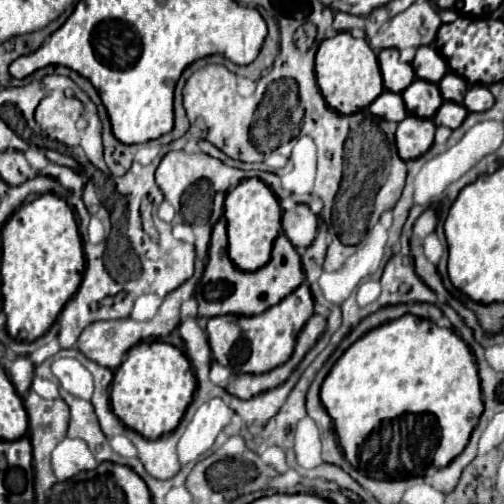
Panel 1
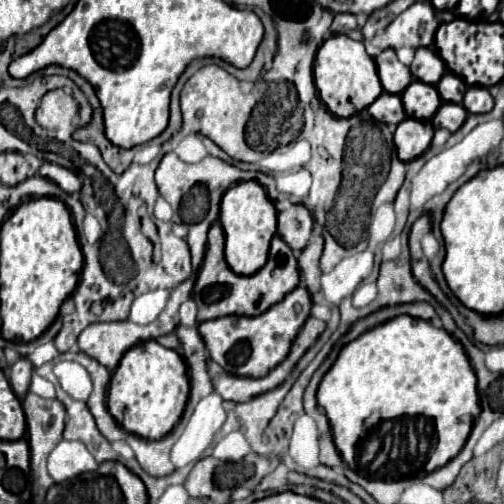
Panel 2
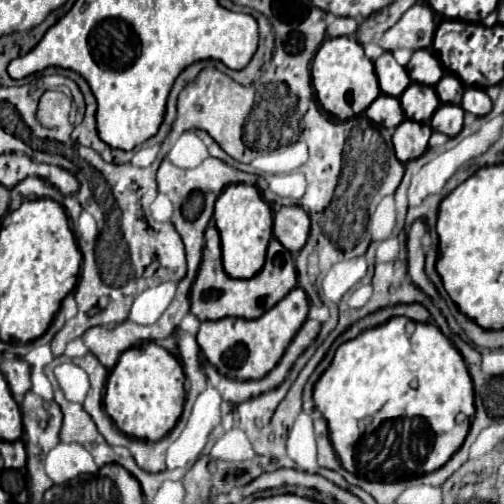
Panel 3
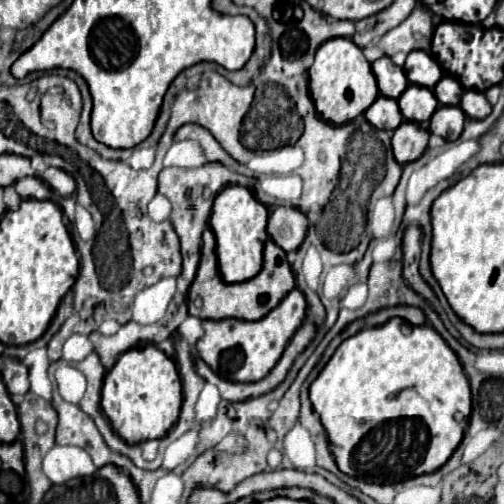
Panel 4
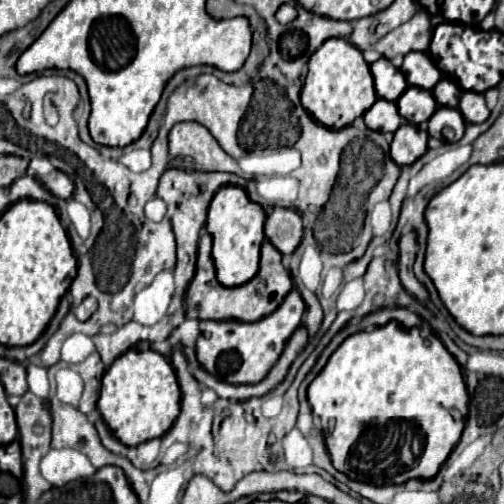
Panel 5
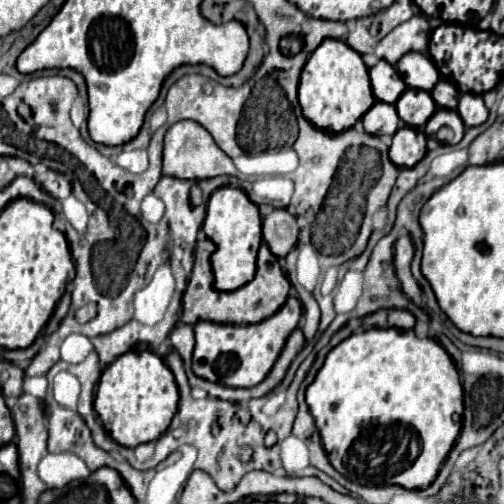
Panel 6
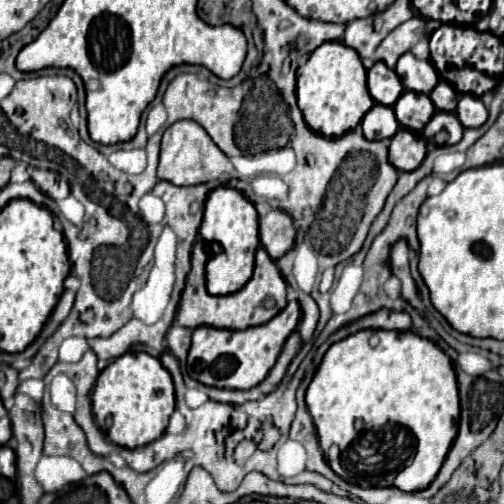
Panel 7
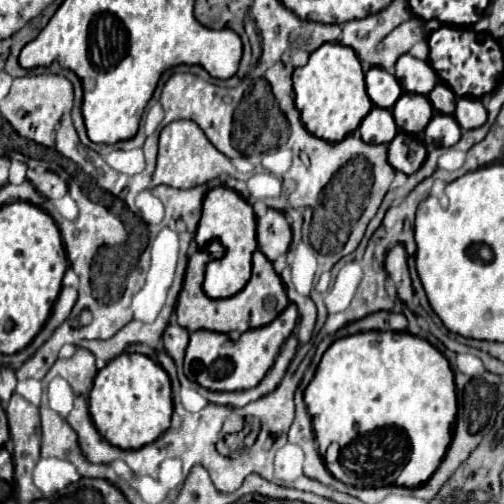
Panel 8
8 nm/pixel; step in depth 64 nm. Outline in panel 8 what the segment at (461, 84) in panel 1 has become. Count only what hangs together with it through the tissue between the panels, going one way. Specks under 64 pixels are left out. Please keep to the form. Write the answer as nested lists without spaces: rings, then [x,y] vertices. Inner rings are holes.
[[[438,84],[430,94],[428,94],[432,106],[436,112],[442,112],[442,114],[452,114],[454,108],[456,108],[456,100],[458,96],[452,92],[452,88],[448,88],[448,84]]]

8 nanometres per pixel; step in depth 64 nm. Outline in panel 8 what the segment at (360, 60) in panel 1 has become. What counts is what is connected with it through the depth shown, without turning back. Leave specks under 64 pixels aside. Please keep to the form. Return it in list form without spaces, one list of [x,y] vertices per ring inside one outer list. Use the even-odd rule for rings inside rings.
[[[338,42],[322,44],[310,54],[306,66],[294,70],[294,94],[306,130],[328,142],[346,138],[372,110],[372,100],[366,94],[364,72],[356,52]]]

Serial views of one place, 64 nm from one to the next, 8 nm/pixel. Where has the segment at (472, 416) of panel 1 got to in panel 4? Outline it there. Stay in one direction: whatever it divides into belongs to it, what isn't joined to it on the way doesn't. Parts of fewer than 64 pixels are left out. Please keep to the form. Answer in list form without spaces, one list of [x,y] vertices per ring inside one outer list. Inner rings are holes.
[[[392,318],[378,328],[366,328],[362,332],[358,332],[356,336],[350,336],[348,340],[344,340],[338,346],[338,350],[334,352],[334,356],[330,358],[330,362],[326,364],[326,368],[320,372],[320,376],[312,382],[310,400],[314,404],[314,410],[320,414],[322,424],[328,432],[330,450],[336,458],[338,468],[348,476],[362,478],[362,480],[374,482],[374,484],[394,484],[394,482],[402,482],[410,476],[422,476],[422,474],[430,474],[434,470],[442,468],[446,464],[446,460],[452,456],[452,452],[458,448],[458,444],[464,436],[464,428],[468,426],[470,412],[472,412],[470,382],[464,374],[464,368],[462,368],[456,352],[446,344],[446,340],[432,326],[412,326],[404,318]]]

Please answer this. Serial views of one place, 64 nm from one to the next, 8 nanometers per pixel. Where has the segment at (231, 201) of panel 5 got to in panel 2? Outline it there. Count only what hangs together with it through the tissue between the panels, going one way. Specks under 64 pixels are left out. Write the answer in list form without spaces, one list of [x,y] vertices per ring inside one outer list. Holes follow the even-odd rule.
[[[256,180],[238,182],[226,190],[220,204],[220,222],[226,234],[226,262],[236,274],[250,276],[266,264],[270,240],[276,234],[276,216],[278,212],[274,202]]]

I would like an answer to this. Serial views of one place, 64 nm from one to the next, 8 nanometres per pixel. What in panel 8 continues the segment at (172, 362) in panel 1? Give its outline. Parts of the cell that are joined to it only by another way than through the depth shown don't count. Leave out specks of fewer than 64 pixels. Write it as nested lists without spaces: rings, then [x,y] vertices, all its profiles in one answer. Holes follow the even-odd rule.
[[[120,354],[96,376],[90,392],[90,414],[98,432],[114,446],[132,450],[156,440],[170,426],[172,386],[164,368],[144,354]]]

